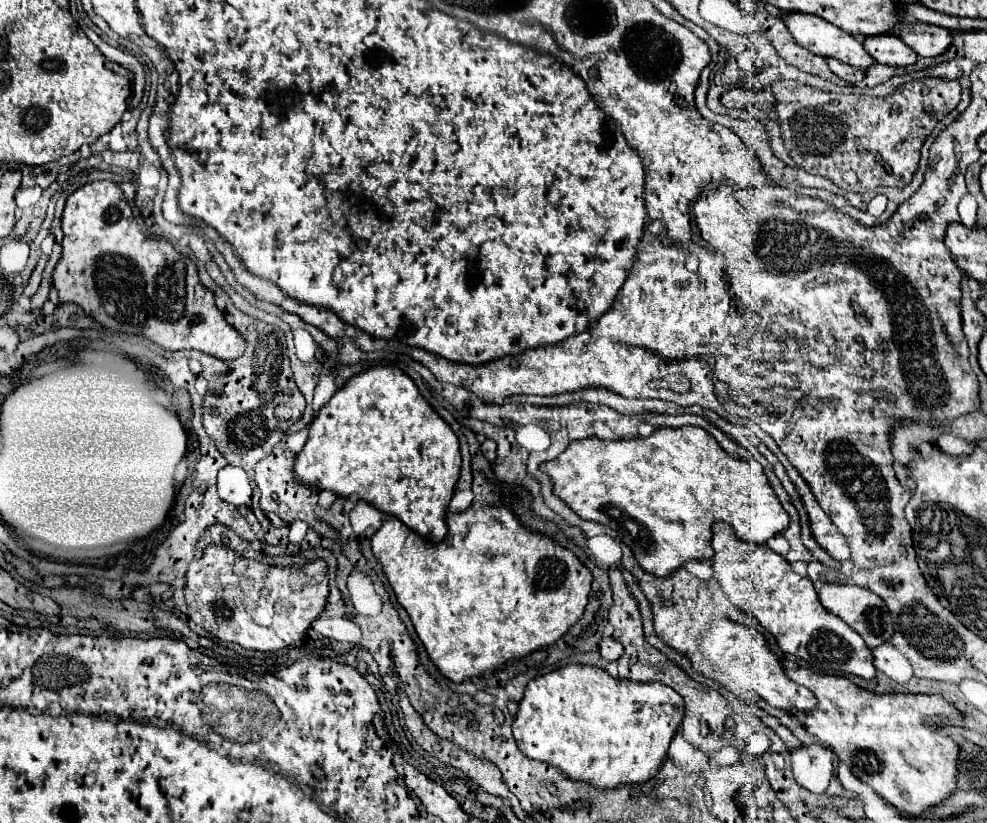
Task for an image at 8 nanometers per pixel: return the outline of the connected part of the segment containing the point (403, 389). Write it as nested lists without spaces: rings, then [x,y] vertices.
[[[373,367],[351,377],[349,383],[319,409],[309,425],[307,443],[295,459],[295,475],[301,483],[321,491],[327,489],[337,497],[367,501],[381,513],[397,517],[429,543],[439,543],[447,533],[447,507],[455,493],[459,471],[461,451],[457,435],[419,395],[415,383],[397,367]]]

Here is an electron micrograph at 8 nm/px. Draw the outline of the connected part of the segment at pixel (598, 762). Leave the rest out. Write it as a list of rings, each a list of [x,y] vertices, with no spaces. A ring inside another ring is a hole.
[[[565,665],[557,671],[551,671],[551,673],[545,673],[541,677],[535,677],[527,689],[525,689],[525,697],[523,701],[519,703],[519,711],[517,711],[517,719],[513,721],[513,737],[517,741],[517,747],[523,755],[535,759],[535,761],[543,761],[543,763],[549,763],[553,765],[555,769],[559,769],[567,779],[571,781],[583,781],[583,783],[589,783],[597,789],[617,789],[619,785],[643,785],[647,781],[651,781],[665,755],[667,755],[667,749],[669,749],[669,743],[671,739],[675,737],[675,733],[679,731],[681,723],[683,723],[683,717],[685,717],[685,701],[683,697],[673,691],[671,687],[667,685],[661,685],[661,683],[635,683],[635,681],[619,681],[619,679],[613,679],[609,677],[603,669],[597,669],[597,667],[589,667],[589,665]]]

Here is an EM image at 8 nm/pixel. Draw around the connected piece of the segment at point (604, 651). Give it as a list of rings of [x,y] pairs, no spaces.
[[[603,639],[601,641],[601,645],[599,645],[599,653],[601,653],[601,657],[605,659],[605,661],[617,661],[621,655],[623,655],[623,645],[619,643],[619,641],[615,641],[615,639]]]

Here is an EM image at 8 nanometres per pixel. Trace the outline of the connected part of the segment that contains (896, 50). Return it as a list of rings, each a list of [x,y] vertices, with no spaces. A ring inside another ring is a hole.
[[[863,37],[863,47],[877,63],[905,67],[917,61],[917,53],[907,49],[899,37]]]

